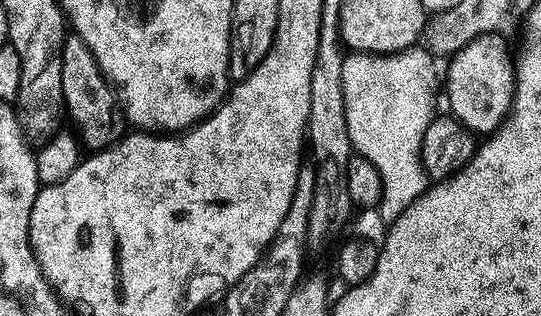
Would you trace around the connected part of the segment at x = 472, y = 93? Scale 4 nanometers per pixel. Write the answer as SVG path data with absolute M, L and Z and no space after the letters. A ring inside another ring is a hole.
M502 34L476 38L449 57L448 64L450 69L446 72L446 96L450 99L449 111L453 119L470 134L498 132L514 106L516 91L516 64L510 61L505 38Z

